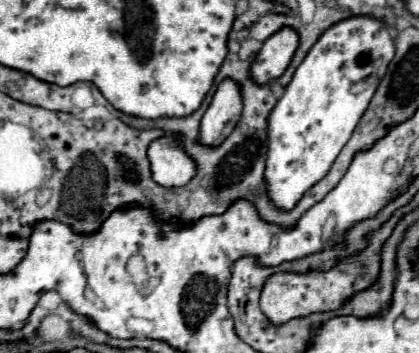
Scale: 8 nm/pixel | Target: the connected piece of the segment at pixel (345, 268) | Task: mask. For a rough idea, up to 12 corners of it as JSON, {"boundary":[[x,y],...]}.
{"boundary":[[392,219],[328,271],[270,275],[260,309],[276,325],[338,309],[376,281]]}

